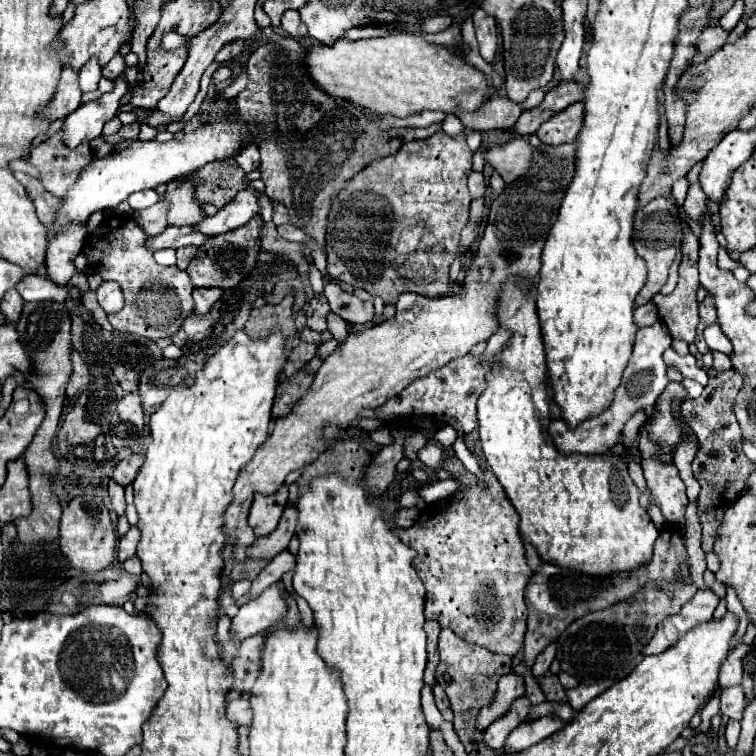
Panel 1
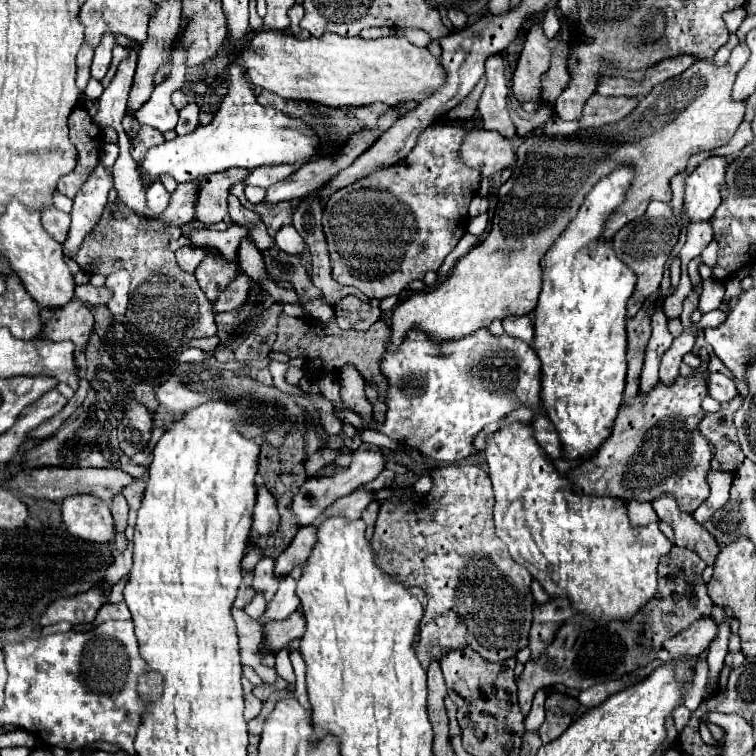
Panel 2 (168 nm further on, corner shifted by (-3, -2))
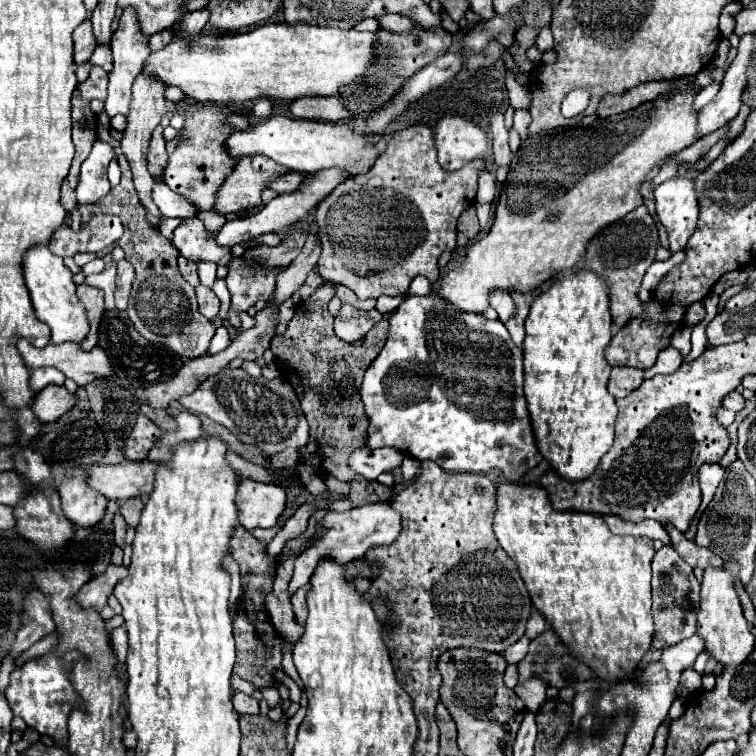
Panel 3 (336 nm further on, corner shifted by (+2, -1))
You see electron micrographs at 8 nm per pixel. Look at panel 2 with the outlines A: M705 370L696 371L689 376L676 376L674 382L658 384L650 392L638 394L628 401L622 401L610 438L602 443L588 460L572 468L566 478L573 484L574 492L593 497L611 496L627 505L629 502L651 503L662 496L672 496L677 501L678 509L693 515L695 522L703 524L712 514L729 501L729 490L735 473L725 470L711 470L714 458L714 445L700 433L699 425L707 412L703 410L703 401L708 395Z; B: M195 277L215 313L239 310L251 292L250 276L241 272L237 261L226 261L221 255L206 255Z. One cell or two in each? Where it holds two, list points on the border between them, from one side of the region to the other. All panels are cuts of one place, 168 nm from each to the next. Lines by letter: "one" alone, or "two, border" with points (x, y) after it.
A: two, border (710, 469), (706, 474), (709, 493), (693, 514)
B: two, border (241, 272), (218, 294), (214, 304)

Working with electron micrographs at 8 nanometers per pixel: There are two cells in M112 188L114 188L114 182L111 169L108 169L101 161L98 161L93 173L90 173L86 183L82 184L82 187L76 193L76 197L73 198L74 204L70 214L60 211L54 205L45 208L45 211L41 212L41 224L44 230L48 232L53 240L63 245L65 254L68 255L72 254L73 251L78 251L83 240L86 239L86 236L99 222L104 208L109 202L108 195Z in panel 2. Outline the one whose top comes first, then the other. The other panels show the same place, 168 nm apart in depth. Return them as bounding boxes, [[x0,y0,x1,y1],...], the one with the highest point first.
[[63,161,114,254],[41,205,71,245]]

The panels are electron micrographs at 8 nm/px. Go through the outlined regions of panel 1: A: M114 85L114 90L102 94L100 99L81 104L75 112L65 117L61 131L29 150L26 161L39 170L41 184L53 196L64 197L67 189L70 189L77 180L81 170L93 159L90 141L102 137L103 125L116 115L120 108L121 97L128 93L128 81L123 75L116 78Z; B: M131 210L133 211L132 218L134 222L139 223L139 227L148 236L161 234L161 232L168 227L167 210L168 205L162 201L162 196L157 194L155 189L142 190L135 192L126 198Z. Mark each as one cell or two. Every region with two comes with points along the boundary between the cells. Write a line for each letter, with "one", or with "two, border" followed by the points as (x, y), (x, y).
A: two, border (61, 130), (61, 141), (69, 149), (76, 148), (84, 140), (89, 141)
B: two, border (161, 199), (152, 205), (133, 212)

